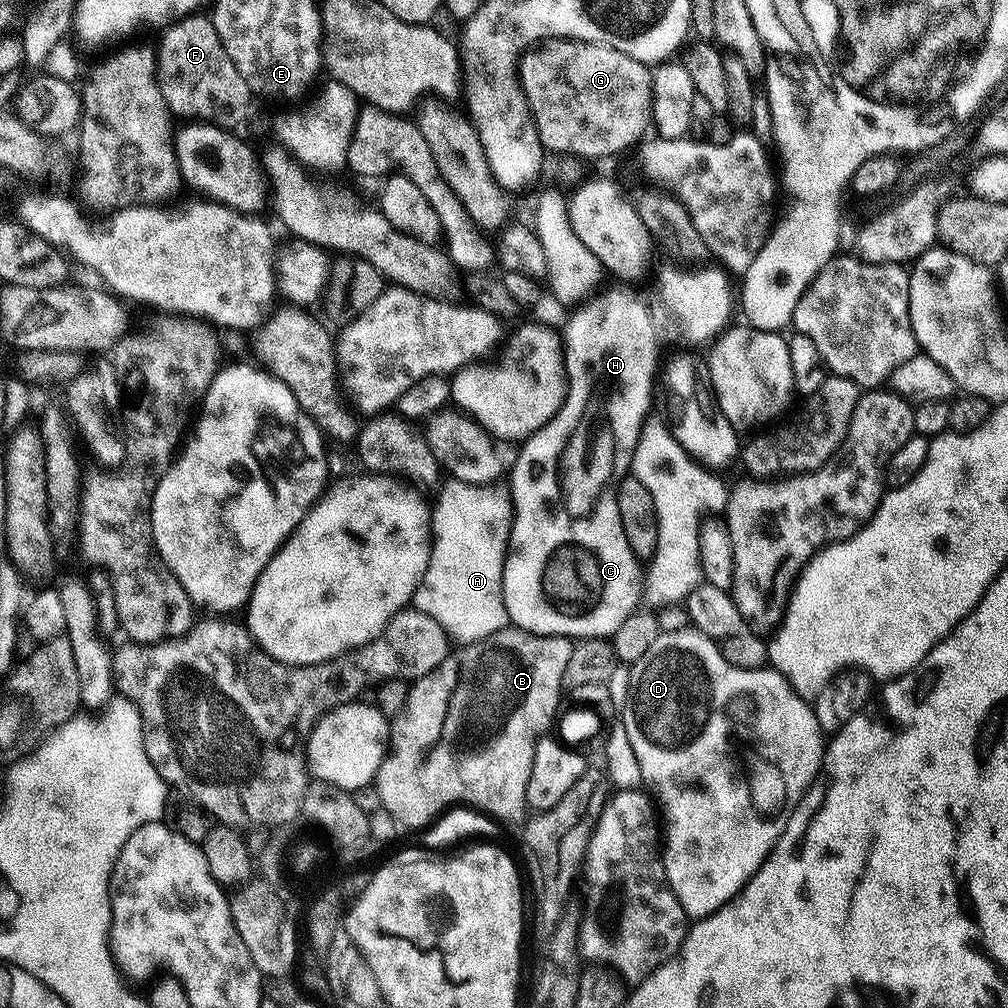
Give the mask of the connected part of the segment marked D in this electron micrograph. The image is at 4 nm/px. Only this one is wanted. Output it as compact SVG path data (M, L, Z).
M693 626L660 632L654 638L654 642L650 643L649 649L632 662L627 670L629 670L628 693L624 696L624 706L622 702L622 712L624 708L622 721L633 747L634 758L638 760L638 766L641 767L641 781L652 787L651 795L662 813L664 873L668 885L672 887L672 892L689 918L709 916L717 912L728 900L733 900L743 890L747 880L759 870L762 862L771 854L772 847L786 830L792 811L796 809L804 793L823 769L826 736L820 730L815 707L789 686L788 679L781 672L768 666L754 670L738 670L738 666L730 666L730 662L722 658L719 643Z

